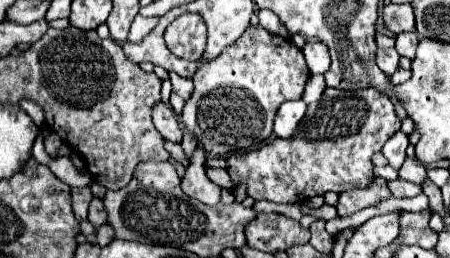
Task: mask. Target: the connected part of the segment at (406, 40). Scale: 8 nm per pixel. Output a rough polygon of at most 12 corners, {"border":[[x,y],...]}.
{"border":[[416,31],[396,35],[396,51],[414,59],[418,41]]}

